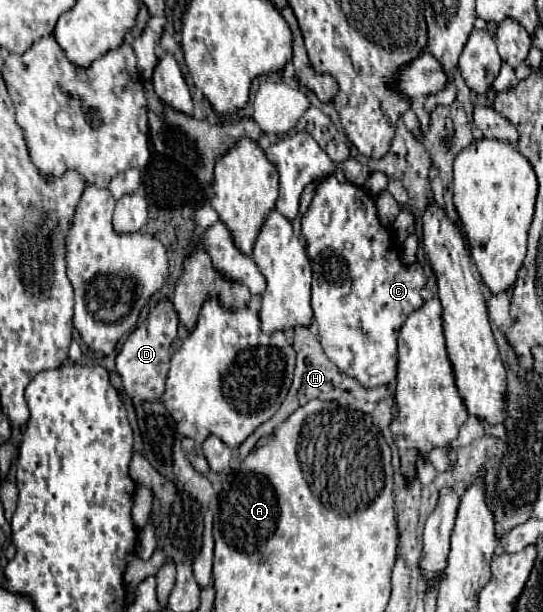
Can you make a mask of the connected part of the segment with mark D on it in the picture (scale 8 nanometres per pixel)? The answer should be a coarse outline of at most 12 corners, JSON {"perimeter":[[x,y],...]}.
{"perimeter":[[151,307],[115,359],[133,403],[161,399],[179,319]]}

